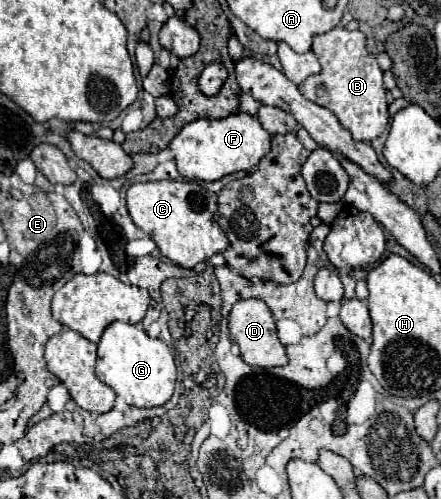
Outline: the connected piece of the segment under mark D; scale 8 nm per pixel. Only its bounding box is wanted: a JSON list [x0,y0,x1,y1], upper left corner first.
[229,300,287,368]

